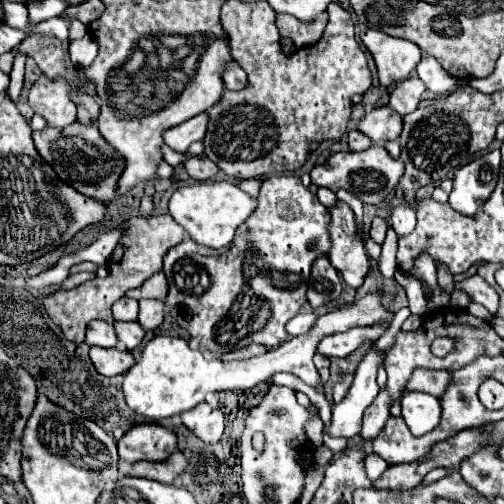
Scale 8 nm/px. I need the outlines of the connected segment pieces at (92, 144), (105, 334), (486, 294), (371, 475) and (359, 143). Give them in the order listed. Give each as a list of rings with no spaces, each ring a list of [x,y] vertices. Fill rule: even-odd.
[[[74,123],[64,129],[54,129],[46,127],[42,131],[34,131],[34,145],[38,153],[54,167],[58,177],[72,185],[76,191],[94,197],[98,201],[112,201],[116,199],[116,189],[118,189],[118,177],[124,169],[124,161],[120,153],[114,153],[112,145],[106,143],[106,139],[98,133],[98,127],[94,123],[82,125]]]
[[[92,321],[86,329],[86,343],[98,347],[116,347],[118,339],[116,339],[114,325],[106,321]]]
[[[474,275],[474,277],[470,277],[470,279],[464,279],[464,281],[456,283],[456,289],[466,291],[476,303],[484,305],[492,315],[496,315],[500,297],[498,297],[498,293],[494,291],[494,287],[490,287],[482,277]]]
[[[370,453],[366,457],[366,473],[368,473],[368,479],[370,481],[376,481],[384,471],[386,471],[386,461],[382,461],[382,457],[378,457],[376,453]]]
[[[354,129],[354,131],[348,133],[348,145],[350,145],[352,151],[364,151],[364,149],[368,149],[372,145],[372,141],[370,141],[370,137],[366,137],[364,133]]]

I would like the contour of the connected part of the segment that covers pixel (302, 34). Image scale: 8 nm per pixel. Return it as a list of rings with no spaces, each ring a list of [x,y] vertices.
[[[278,13],[276,15],[276,27],[280,37],[290,39],[298,49],[306,47],[306,45],[314,45],[322,33],[324,27],[328,23],[328,13],[320,13],[314,21],[306,23],[306,21],[298,21],[298,17],[288,15],[288,13]]]

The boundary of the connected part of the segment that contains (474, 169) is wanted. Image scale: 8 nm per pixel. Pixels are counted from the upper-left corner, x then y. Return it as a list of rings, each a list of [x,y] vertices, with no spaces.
[[[500,149],[488,151],[472,163],[460,167],[454,175],[454,189],[450,193],[450,207],[462,215],[476,215],[482,203],[496,187],[500,171]]]

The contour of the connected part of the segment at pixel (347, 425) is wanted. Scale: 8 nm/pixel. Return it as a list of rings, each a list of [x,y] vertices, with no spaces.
[[[370,349],[370,353],[356,369],[354,383],[346,399],[342,399],[338,405],[336,403],[332,405],[332,419],[330,425],[324,427],[324,433],[332,437],[346,437],[346,439],[354,439],[360,435],[362,413],[380,393],[376,385],[376,371],[378,365],[382,363],[384,363],[384,353],[376,353],[374,349]]]

